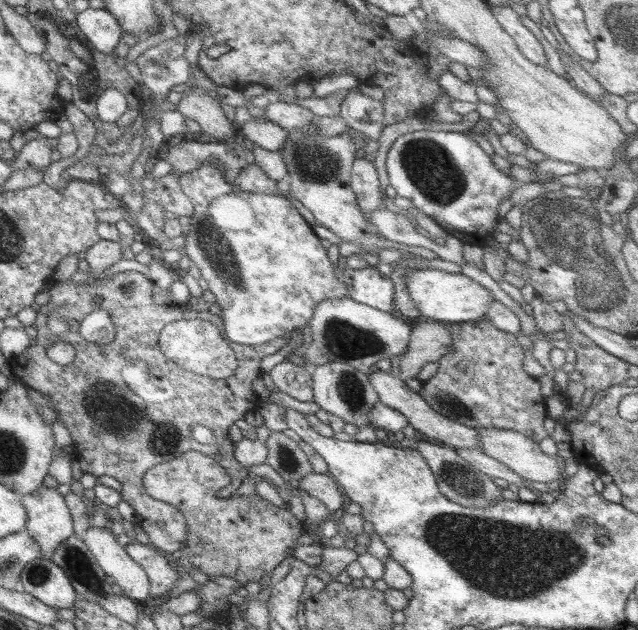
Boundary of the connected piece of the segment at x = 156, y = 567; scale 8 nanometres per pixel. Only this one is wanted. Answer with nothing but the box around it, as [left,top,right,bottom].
[125,541,178,598]

